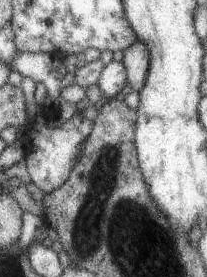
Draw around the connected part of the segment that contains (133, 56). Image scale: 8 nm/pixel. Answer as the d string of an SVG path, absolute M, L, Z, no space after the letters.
M136 40L130 47L123 51L123 68L126 74L126 83L132 91L137 93L143 85L149 69L149 51L147 47Z

